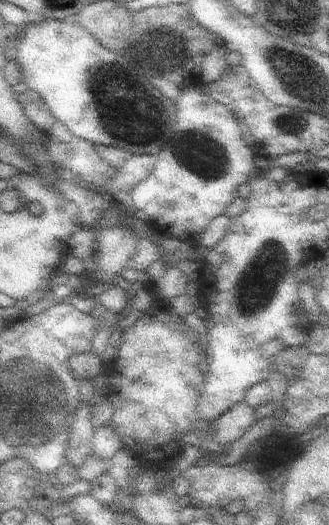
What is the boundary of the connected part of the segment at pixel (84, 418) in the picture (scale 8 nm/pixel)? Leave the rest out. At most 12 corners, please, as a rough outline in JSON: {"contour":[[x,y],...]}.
{"contour":[[80,403],[72,421],[66,461],[78,469],[92,457],[92,411]]}

